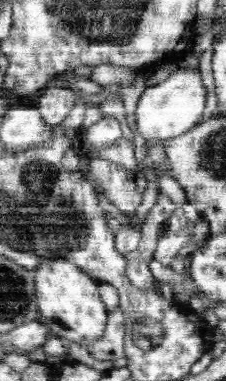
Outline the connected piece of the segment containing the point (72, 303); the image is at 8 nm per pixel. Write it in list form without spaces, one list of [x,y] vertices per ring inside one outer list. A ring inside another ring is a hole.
[[[66,258],[48,259],[35,268],[34,274],[40,319],[52,335],[57,335],[67,343],[77,342],[82,345],[90,345],[95,339],[102,338],[108,310],[102,303],[96,280],[92,280],[81,267]]]

